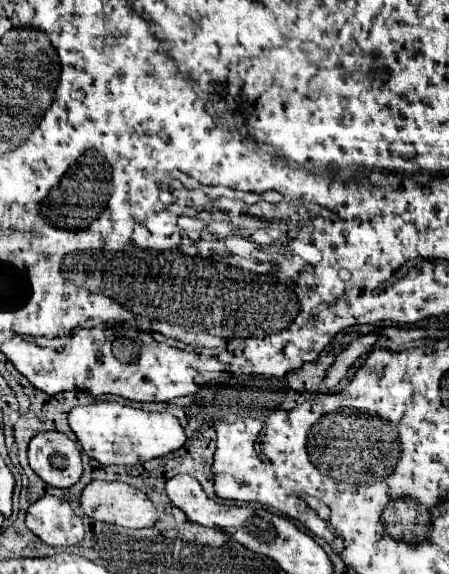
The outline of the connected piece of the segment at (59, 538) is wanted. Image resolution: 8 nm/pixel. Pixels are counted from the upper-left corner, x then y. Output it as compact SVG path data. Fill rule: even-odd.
M43 495L35 501L25 517L27 527L51 547L77 545L83 539L83 521L75 515L65 499Z

